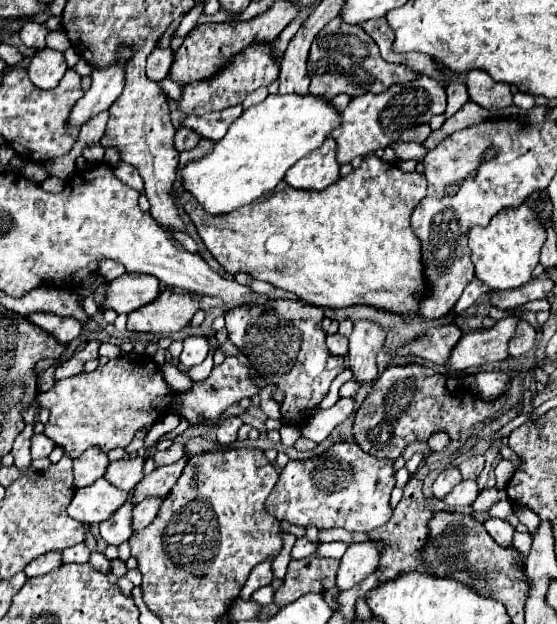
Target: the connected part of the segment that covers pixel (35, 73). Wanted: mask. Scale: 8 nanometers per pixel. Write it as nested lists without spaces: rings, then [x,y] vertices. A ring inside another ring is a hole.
[[[43,48],[43,50],[37,50],[37,54],[31,58],[29,78],[37,88],[43,88],[43,90],[55,88],[63,78],[63,74],[67,72],[67,68],[69,66],[61,52]]]

